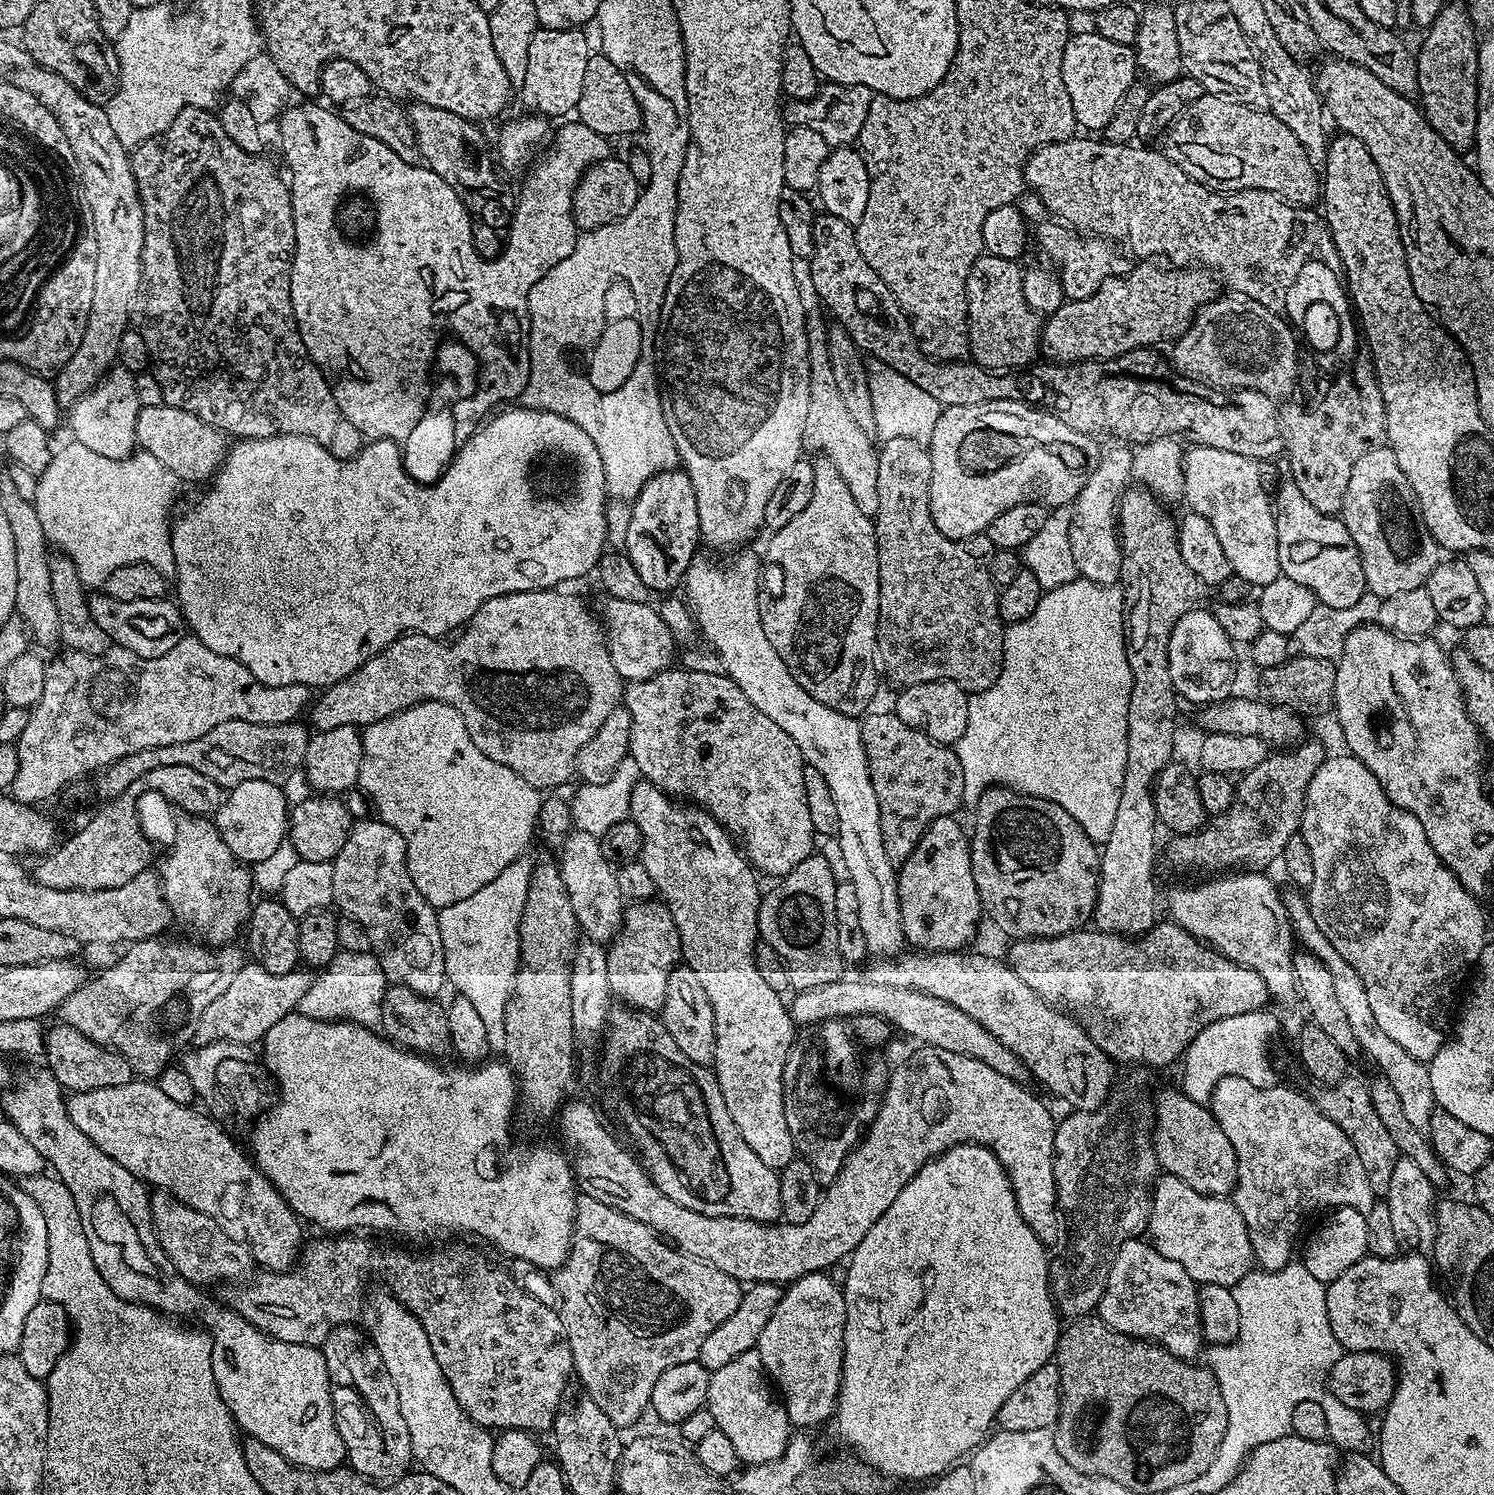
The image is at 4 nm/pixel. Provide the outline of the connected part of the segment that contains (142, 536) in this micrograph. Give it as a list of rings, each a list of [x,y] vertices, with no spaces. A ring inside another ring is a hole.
[[[68,442],[65,448],[57,447],[52,454],[50,466],[37,479],[37,494],[32,500],[38,510],[38,518],[42,521],[42,530],[46,534],[49,545],[59,550],[74,562],[78,570],[78,578],[85,589],[103,589],[106,578],[118,566],[145,564],[154,566],[165,578],[176,571],[174,550],[172,549],[172,503],[182,488],[182,482],[173,472],[166,470],[154,454],[137,450],[126,458],[106,458],[102,454],[94,454],[75,442]]]

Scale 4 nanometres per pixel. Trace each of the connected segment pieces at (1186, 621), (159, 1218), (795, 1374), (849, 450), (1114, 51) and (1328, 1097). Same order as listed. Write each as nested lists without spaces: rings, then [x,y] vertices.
[[[1203,606],[1178,618],[1178,626],[1170,634],[1168,657],[1170,658],[1170,678],[1174,678],[1177,697],[1186,699],[1192,706],[1211,706],[1229,699],[1232,679],[1236,676],[1236,652],[1232,640],[1218,626],[1215,611],[1208,612]]]
[[[166,1190],[155,1191],[150,1197],[152,1224],[160,1245],[167,1257],[174,1262],[175,1269],[192,1284],[208,1286],[218,1280],[236,1280],[254,1268],[252,1255],[240,1242],[230,1238],[218,1222],[209,1215],[181,1203]]]
[[[827,1271],[807,1272],[802,1278],[787,1285],[777,1309],[755,1346],[755,1351],[759,1352],[764,1363],[765,1373],[782,1397],[790,1422],[800,1430],[808,1430],[804,1428],[824,1424],[827,1420],[829,1423],[835,1417],[836,1400],[840,1396],[840,1383],[844,1373],[844,1327],[848,1307],[844,1301],[843,1287],[837,1281],[835,1284],[828,1275]]]
[[[842,398],[838,400],[810,400],[806,406],[806,426],[804,427],[804,448],[820,452],[823,459],[834,462],[838,474],[846,482],[854,503],[862,514],[875,517],[878,510],[878,448],[871,444],[869,437],[862,431],[846,410]]]
[[[1092,30],[1073,33],[1063,51],[1062,72],[1077,125],[1100,132],[1137,79],[1136,53],[1131,45],[1107,41]]]
[[[1345,1078],[1338,1084],[1324,1086],[1319,1089],[1320,1093],[1314,1096],[1314,1103],[1330,1122],[1334,1122],[1350,1138],[1354,1150],[1358,1150],[1358,1158],[1362,1158],[1362,1166],[1370,1178],[1372,1191],[1377,1194],[1384,1194],[1390,1185],[1390,1174],[1394,1171],[1396,1160],[1401,1155],[1394,1146],[1394,1138],[1386,1131],[1386,1126],[1382,1126],[1382,1118],[1374,1110],[1374,1102],[1370,1102],[1368,1084],[1365,1081]]]

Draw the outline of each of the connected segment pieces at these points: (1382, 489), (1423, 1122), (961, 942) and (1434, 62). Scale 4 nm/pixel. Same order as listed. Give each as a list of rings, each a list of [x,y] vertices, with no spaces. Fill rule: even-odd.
[[[1387,446],[1371,448],[1354,462],[1342,519],[1360,555],[1367,591],[1378,596],[1425,587],[1430,572],[1442,561],[1442,549],[1426,530],[1414,490]]]
[[[1285,891],[1282,899],[1284,909],[1288,911],[1288,919],[1292,921],[1292,935],[1298,941],[1299,947],[1303,951],[1314,954],[1330,970],[1330,978],[1334,978],[1334,991],[1338,997],[1338,1003],[1342,1006],[1342,1011],[1346,1013],[1346,1019],[1350,1022],[1350,1027],[1354,1030],[1354,1038],[1358,1038],[1358,1046],[1361,1053],[1369,1056],[1374,1063],[1380,1067],[1379,1075],[1394,1086],[1394,1094],[1398,1094],[1398,1106],[1402,1106],[1402,1114],[1406,1114],[1406,1122],[1410,1126],[1421,1130],[1427,1129],[1430,1122],[1430,1114],[1436,1111],[1436,1099],[1434,1098],[1434,1089],[1430,1086],[1430,1074],[1428,1073],[1427,1063],[1402,1050],[1398,1042],[1386,1038],[1382,1034],[1382,1026],[1378,1026],[1374,1018],[1374,1010],[1370,1010],[1370,998],[1366,998],[1366,986],[1362,978],[1358,978],[1358,970],[1330,946],[1330,938],[1318,930],[1318,922],[1314,922],[1314,914],[1310,914],[1307,899],[1299,891]]]
[[[955,815],[934,818],[910,858],[906,858],[906,862],[898,868],[896,889],[904,939],[913,949],[921,952],[958,952],[967,949],[968,943],[976,936],[976,923],[979,922],[980,916],[982,920],[980,895],[972,869],[970,836],[966,828],[964,832],[963,826],[956,819]]]
[[[1445,3],[1438,18],[1423,33],[1421,52],[1415,53],[1416,69],[1418,70],[1418,104],[1422,109],[1428,124],[1438,135],[1445,140],[1454,151],[1467,153],[1476,143],[1476,127],[1478,126],[1478,35],[1468,12],[1460,4]]]

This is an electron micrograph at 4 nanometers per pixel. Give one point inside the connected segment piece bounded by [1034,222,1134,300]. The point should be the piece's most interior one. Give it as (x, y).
(1083, 264)

